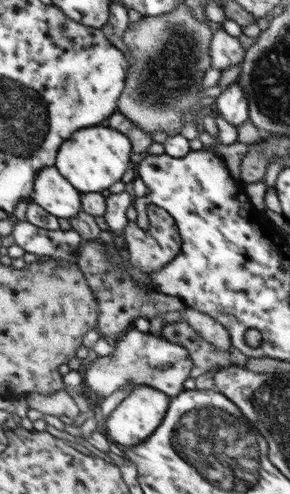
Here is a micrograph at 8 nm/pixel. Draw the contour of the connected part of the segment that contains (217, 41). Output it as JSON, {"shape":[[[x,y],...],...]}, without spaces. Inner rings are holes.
{"shape":[[[222,25],[213,27],[212,42],[209,44],[210,66],[220,71],[243,61],[245,51],[240,47],[238,39],[228,35]]]}

